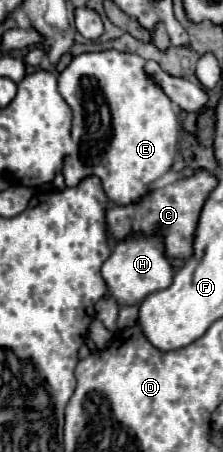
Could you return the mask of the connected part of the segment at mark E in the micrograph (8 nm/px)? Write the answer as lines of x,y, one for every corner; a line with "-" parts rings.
103,50
79,54
59,72
59,94
69,106
81,106
73,112
71,126
77,150
71,150
63,160
63,178
69,188
83,178
97,176
113,204
129,206
147,196
149,186
171,168
177,154
179,122
171,100
147,78
143,66
145,60
139,54

